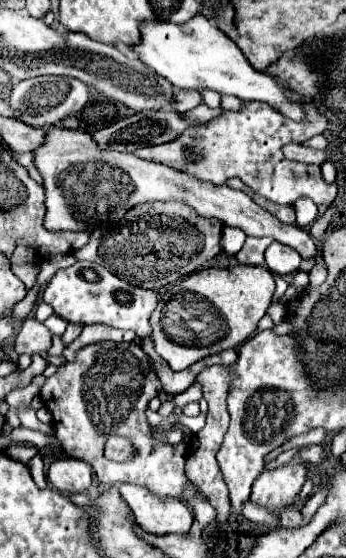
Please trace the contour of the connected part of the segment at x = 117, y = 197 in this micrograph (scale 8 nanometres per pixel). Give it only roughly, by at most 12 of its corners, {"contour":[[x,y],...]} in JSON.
{"contour":[[57,126],[35,152],[47,230],[177,200],[303,260],[313,238],[245,192]]}

